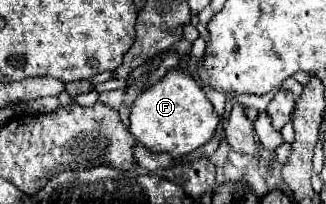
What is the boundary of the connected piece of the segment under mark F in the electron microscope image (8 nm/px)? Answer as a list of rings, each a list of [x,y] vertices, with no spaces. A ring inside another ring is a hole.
[[[182,68],[168,70],[160,82],[146,88],[136,98],[130,112],[130,132],[138,144],[146,146],[152,152],[168,152],[174,158],[180,158],[204,146],[214,136],[218,124],[220,118],[212,102],[206,98],[202,86]]]

